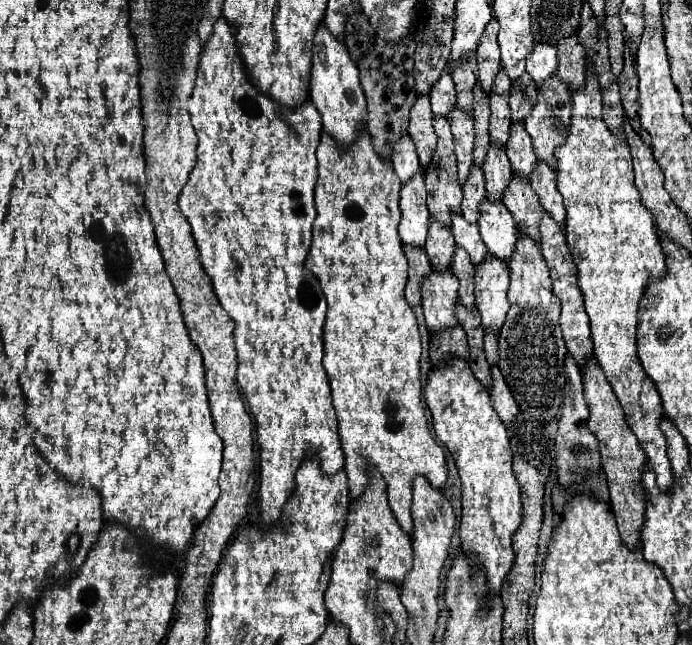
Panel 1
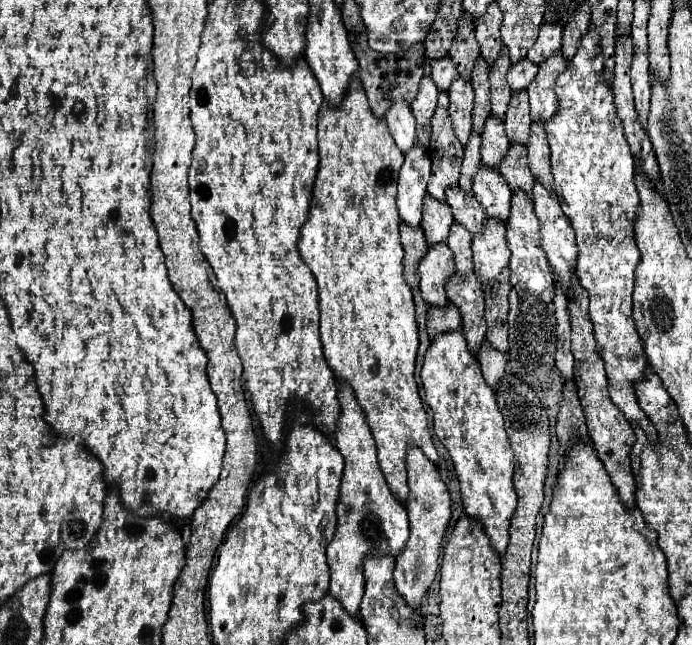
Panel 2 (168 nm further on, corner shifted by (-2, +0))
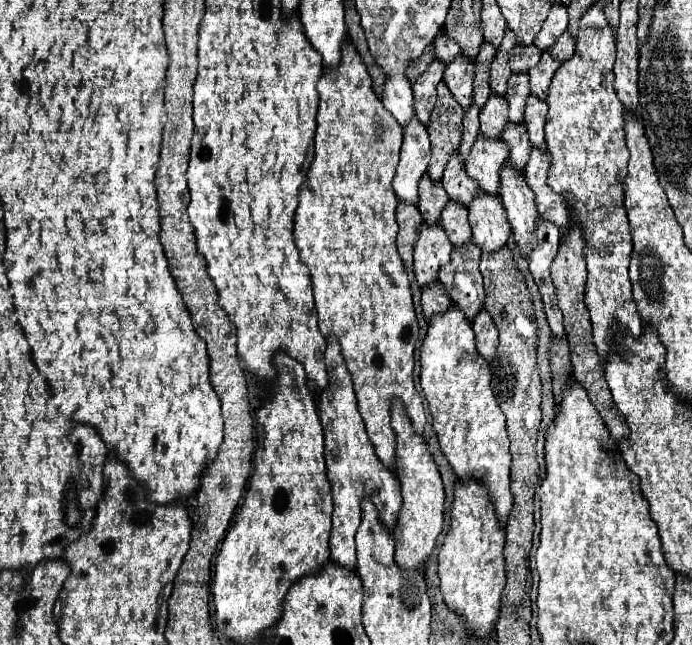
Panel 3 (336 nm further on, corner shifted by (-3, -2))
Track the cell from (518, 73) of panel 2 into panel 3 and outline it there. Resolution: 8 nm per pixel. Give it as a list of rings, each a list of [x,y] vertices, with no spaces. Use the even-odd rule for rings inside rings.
[[[515,45],[511,49],[509,67],[513,73],[529,71],[531,67],[535,67],[539,63],[539,57],[541,57],[541,51],[535,45]]]

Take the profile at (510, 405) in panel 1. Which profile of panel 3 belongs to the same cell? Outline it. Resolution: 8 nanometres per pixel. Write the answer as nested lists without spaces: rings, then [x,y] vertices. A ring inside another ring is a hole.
[[[481,309],[475,315],[473,331],[475,331],[475,337],[477,337],[477,351],[487,361],[493,361],[493,357],[497,353],[497,327],[495,327],[491,315],[485,309]]]

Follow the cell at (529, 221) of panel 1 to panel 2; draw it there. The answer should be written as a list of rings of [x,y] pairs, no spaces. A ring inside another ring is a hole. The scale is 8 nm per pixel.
[[[510,147],[510,155],[506,155],[506,163],[502,163],[500,171],[512,191],[524,191],[528,199],[532,201],[532,187],[534,187],[534,177],[530,175],[528,169],[528,159],[526,159],[526,147]]]

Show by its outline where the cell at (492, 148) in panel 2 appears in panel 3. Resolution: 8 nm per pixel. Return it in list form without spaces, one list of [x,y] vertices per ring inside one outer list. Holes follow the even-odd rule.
[[[491,93],[487,103],[481,107],[481,133],[485,137],[499,137],[503,127],[507,125],[507,99],[503,95],[497,95],[497,93]]]

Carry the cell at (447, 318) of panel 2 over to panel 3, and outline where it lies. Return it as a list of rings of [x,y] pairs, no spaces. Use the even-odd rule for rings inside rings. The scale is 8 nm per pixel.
[[[433,281],[431,285],[427,285],[423,289],[421,305],[423,305],[425,319],[429,319],[435,313],[445,313],[451,307],[451,299],[449,299],[449,295],[447,295],[441,281]]]

